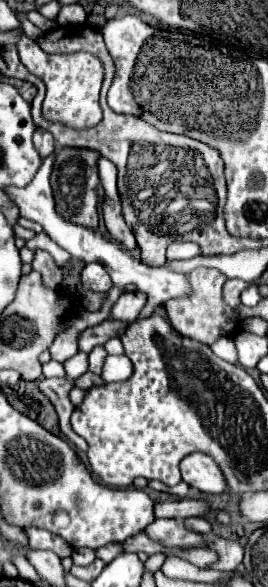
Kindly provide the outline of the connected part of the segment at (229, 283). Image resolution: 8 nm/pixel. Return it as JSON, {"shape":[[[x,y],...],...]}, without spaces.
{"shape":[[[226,280],[224,284],[224,302],[232,308],[236,308],[240,304],[240,292],[246,288],[248,284],[244,284],[242,280]]]}

